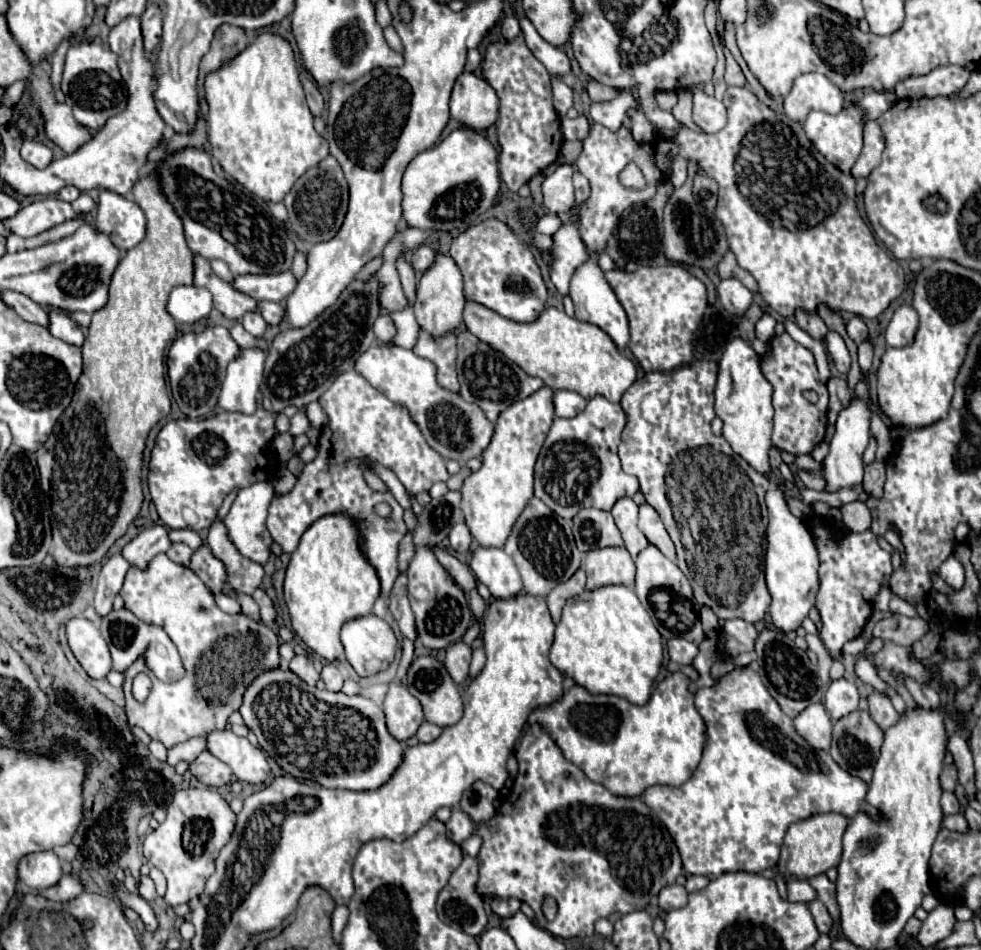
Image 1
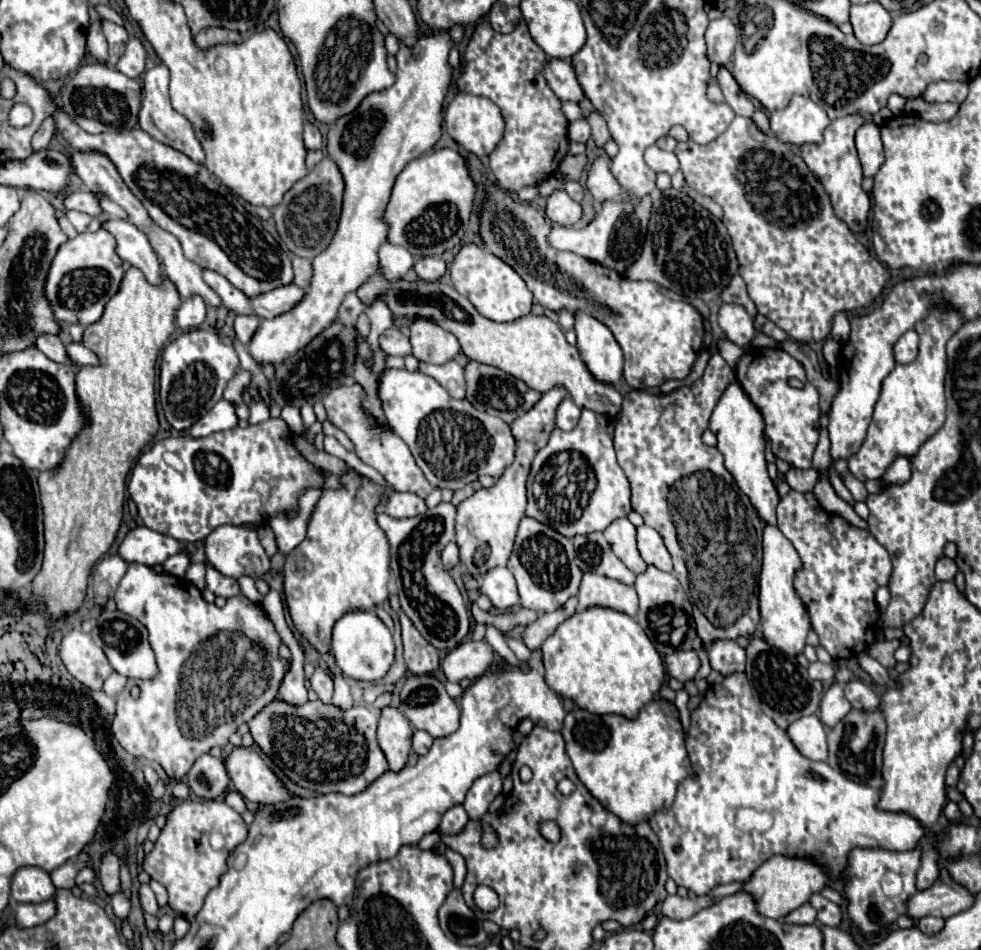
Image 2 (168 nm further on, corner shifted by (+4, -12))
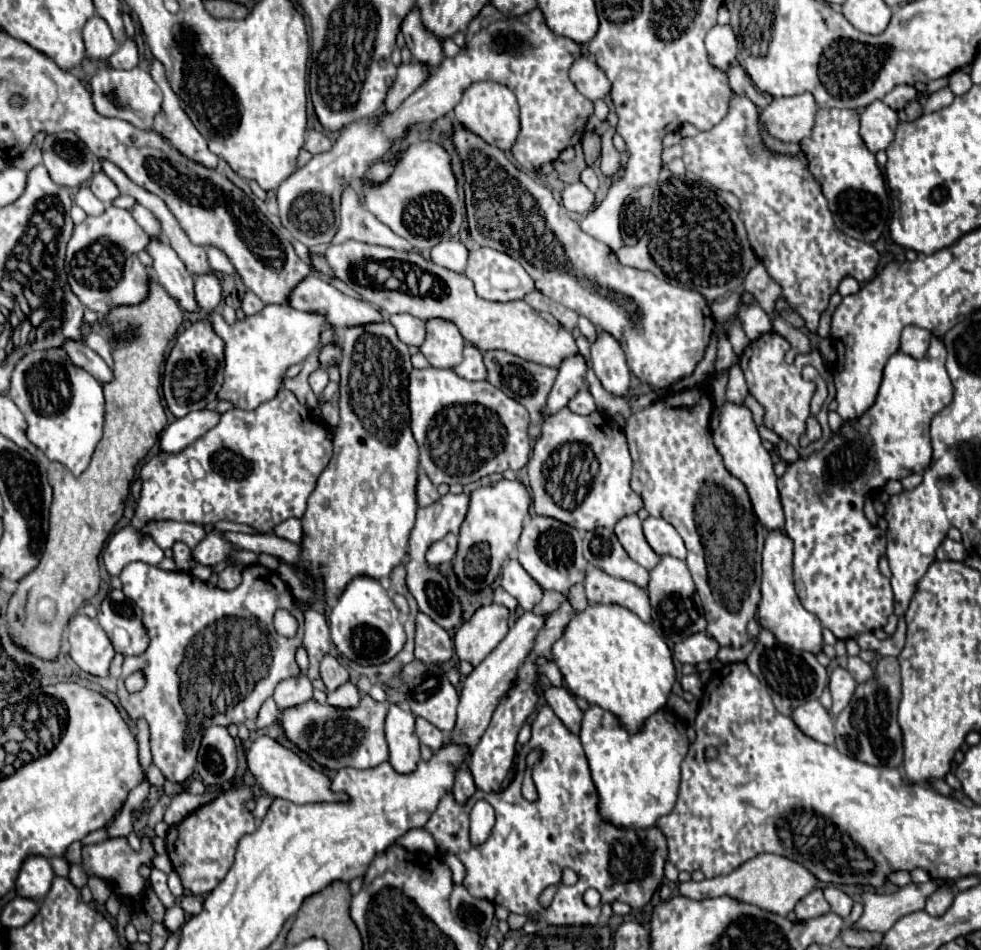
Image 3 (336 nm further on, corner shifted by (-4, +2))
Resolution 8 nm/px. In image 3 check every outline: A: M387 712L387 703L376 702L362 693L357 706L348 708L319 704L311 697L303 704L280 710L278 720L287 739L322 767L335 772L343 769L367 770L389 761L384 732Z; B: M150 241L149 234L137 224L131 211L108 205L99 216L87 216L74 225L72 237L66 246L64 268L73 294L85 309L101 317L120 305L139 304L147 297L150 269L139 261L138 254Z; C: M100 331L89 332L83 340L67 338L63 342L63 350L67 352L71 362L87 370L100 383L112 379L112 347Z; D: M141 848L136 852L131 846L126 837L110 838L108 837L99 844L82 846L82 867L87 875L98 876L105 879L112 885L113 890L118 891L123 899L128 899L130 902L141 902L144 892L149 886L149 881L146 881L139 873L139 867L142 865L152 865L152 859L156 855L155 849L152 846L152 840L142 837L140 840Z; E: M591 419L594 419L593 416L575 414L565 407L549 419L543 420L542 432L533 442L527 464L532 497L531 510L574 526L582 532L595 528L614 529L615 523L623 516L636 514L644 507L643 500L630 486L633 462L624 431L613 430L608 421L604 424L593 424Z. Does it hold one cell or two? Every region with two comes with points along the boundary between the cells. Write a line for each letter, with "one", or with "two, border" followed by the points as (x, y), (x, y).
A: one
B: one
C: two, border (82, 340), (97, 353), (111, 367)
D: one
E: one

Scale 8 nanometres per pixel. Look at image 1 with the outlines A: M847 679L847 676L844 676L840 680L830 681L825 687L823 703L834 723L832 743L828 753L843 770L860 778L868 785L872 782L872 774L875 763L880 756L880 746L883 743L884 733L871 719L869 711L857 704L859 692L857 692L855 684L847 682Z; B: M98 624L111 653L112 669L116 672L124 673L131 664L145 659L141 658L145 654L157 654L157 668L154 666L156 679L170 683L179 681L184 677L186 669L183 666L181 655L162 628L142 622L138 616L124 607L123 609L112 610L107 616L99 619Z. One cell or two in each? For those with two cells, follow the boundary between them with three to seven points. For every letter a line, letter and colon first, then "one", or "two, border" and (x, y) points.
A: two, border (860, 707), (846, 714), (833, 722)
B: one

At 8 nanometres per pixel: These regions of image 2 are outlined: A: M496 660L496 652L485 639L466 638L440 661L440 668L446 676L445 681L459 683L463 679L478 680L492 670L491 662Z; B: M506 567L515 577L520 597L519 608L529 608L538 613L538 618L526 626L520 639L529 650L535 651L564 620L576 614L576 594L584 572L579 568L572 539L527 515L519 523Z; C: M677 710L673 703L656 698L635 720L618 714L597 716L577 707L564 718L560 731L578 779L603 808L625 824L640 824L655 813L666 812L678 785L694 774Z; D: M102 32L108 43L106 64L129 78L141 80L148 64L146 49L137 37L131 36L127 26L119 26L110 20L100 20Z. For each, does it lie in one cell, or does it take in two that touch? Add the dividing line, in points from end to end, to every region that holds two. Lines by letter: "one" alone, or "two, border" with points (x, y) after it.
A: one
B: two, border (575, 597), (571, 596), (556, 609), (541, 612), (538, 615)
C: one
D: two, border (131, 36), (126, 41), (124, 50), (114, 66)

